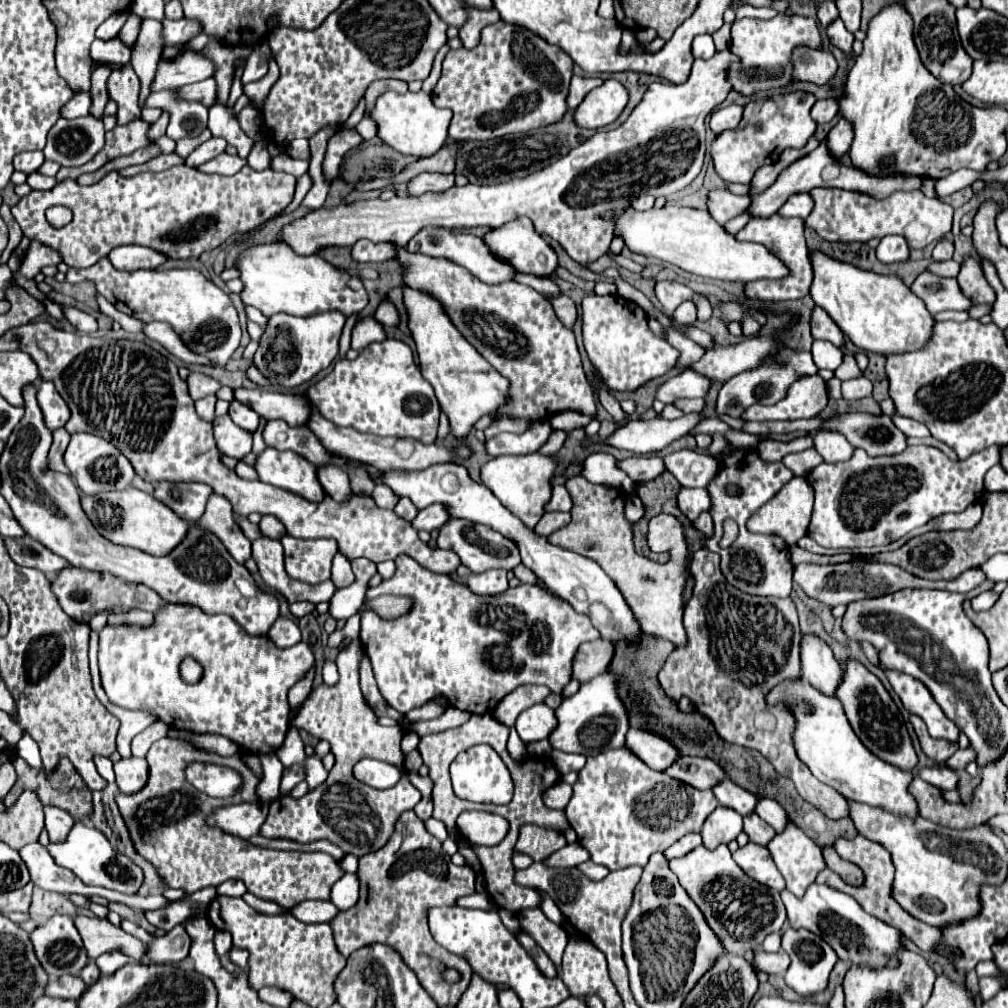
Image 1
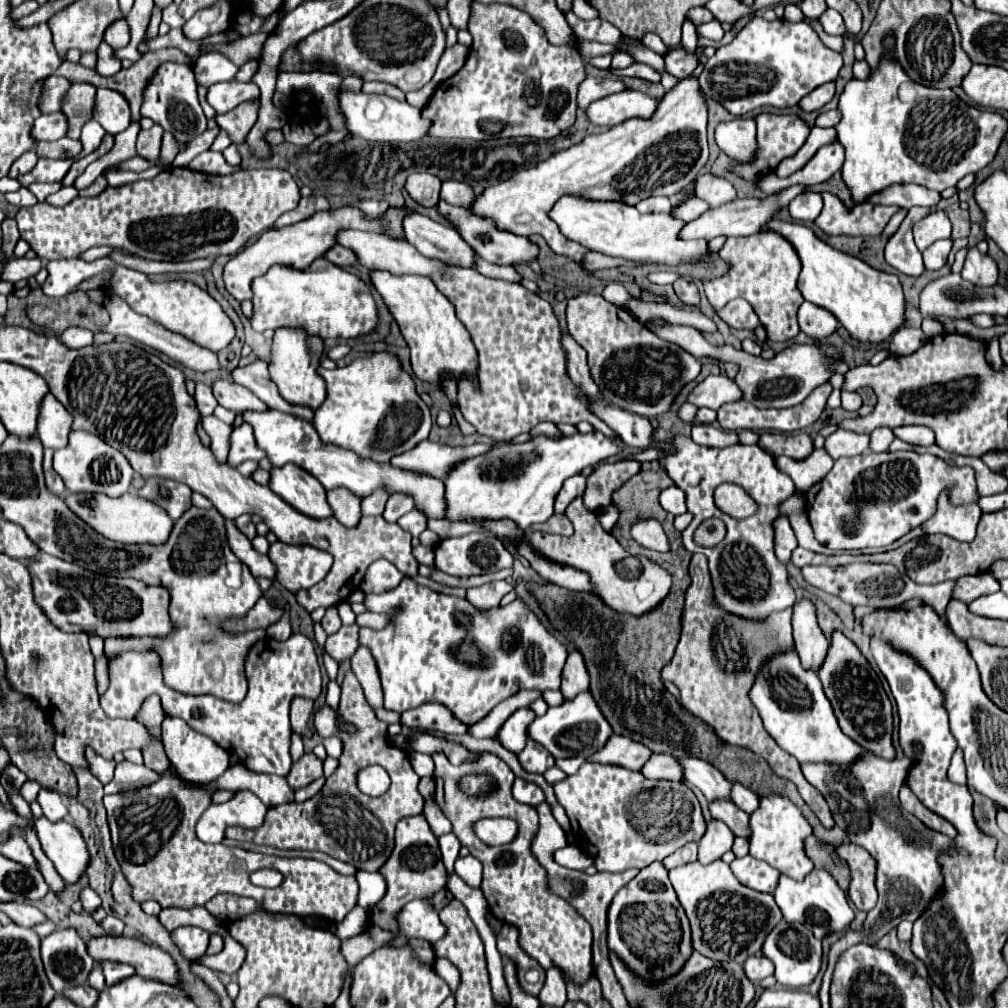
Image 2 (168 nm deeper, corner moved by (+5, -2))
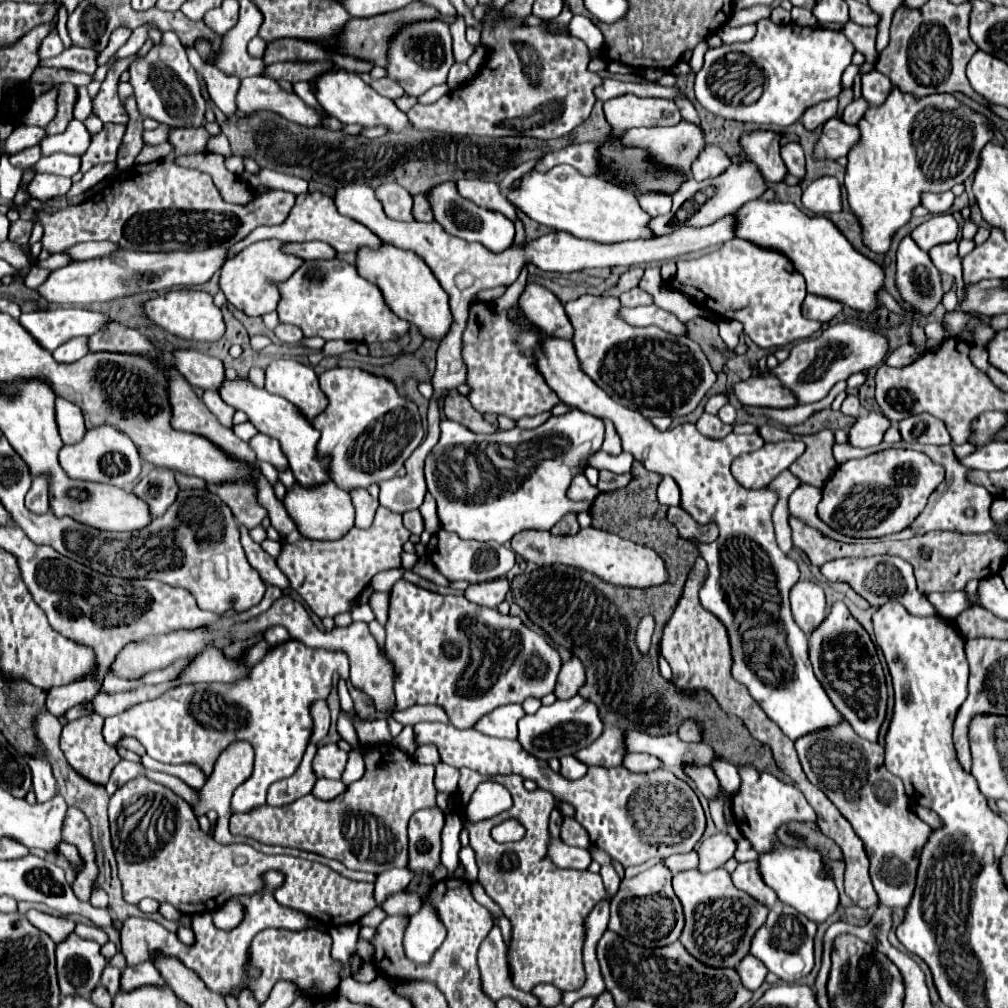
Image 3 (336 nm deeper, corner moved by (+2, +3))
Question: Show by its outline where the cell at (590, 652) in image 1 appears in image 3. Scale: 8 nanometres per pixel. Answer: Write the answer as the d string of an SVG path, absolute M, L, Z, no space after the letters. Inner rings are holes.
M570 658L560 674L558 674L558 682L556 682L556 688L554 688L554 694L558 700L564 700L564 698L572 698L576 696L578 688L586 682L586 672L584 672L584 666L578 658Z

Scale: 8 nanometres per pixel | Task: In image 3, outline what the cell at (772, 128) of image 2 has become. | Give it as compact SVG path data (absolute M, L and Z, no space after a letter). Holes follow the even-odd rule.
M790 142L786 146L782 146L782 160L788 168L788 172L796 178L804 178L806 176L806 160L804 160L804 152L802 152L802 146L798 142Z

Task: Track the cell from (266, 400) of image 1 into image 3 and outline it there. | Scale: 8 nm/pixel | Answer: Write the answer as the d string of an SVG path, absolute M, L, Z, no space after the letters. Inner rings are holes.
M174 350L174 368L196 388L218 390L224 380L224 366L218 358L196 350Z

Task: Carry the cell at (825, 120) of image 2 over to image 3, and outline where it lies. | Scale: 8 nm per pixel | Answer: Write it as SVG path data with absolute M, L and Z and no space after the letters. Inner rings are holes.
M864 98L854 100L854 102L844 110L842 120L848 120L848 124L856 124L856 122L864 116L864 112L866 112L866 108L868 108L868 106L870 106L870 104L868 104Z

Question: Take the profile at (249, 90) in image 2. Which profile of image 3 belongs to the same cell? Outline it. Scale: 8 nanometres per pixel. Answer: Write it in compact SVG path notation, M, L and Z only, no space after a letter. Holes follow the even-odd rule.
M266 76L244 78L236 96L236 104L242 112L272 110L304 126L322 126L324 118L328 116L328 112L318 112L316 108L306 106L294 92L282 90L276 80Z

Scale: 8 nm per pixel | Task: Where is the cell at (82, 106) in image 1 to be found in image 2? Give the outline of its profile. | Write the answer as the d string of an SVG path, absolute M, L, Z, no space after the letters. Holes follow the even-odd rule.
M47 113L41 115L33 125L33 137L37 141L57 141L69 129L69 121L65 121L65 113Z

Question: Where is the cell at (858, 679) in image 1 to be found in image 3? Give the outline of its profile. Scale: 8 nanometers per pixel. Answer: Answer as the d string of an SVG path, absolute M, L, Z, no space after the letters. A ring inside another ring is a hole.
M836 602L822 624L814 628L814 632L810 632L808 658L818 682L826 690L836 710L852 724L856 734L870 742L876 742L880 724L886 714L886 682L882 666L878 662L876 646L872 644L862 624L850 614L844 602Z

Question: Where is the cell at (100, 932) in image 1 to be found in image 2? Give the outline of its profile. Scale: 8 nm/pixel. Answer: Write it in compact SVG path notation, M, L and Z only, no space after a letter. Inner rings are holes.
M91 937L87 941L89 955L95 961L121 961L135 967L137 975L145 979L159 979L169 985L177 985L177 967L173 959L159 947L147 945L137 937Z

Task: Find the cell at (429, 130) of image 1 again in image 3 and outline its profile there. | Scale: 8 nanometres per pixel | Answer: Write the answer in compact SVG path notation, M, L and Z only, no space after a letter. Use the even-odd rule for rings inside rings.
M336 70L336 72L324 72L320 76L316 76L314 80L314 96L318 100L318 104L332 114L334 118L338 118L342 124L362 124L364 128L370 126L386 126L390 132L402 132L406 128L410 128L410 122L406 118L406 114L402 110L398 110L398 106L384 98L378 96L360 76L344 72L344 70Z

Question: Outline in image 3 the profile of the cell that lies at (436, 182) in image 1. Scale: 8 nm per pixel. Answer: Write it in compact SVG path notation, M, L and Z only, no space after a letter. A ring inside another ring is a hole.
M458 180L456 186L458 186L458 192L464 198L470 198L474 204L494 210L494 212L502 212L512 222L518 220L516 208L506 200L506 196L500 192L498 184L484 182L484 180Z

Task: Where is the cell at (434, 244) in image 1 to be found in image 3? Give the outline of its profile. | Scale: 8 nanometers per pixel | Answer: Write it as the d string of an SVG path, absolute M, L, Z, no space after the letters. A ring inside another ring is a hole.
M382 184L382 188L376 188L376 198L380 204L384 204L386 216L392 216L394 220L412 222L412 196L408 190L400 188L398 184Z

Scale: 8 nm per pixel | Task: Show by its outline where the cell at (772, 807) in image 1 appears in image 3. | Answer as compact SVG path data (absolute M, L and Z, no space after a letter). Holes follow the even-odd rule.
M714 754L714 760L712 760L712 770L716 774L716 778L720 780L720 784L730 792L738 792L740 788L740 776L738 776L738 770L736 766L732 766L730 762L726 762L722 756Z

